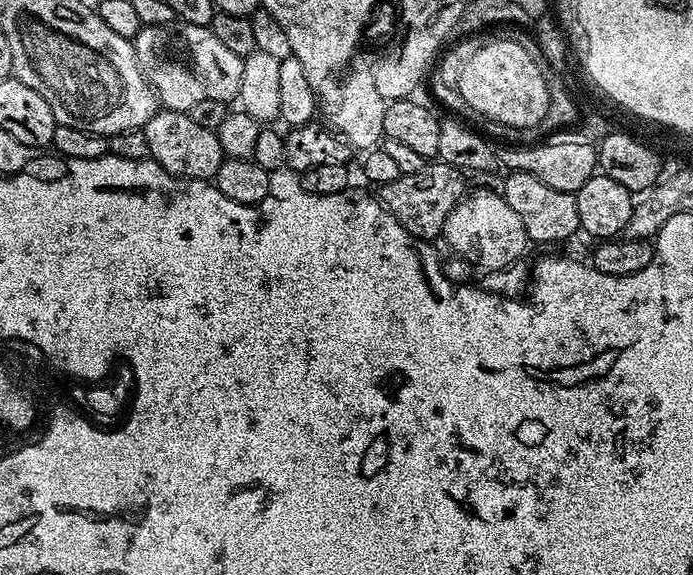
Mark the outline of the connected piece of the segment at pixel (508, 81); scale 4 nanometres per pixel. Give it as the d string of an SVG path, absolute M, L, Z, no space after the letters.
M491 40L462 69L458 81L462 98L480 115L496 123L518 128L534 127L546 115L548 90L546 72L516 40Z

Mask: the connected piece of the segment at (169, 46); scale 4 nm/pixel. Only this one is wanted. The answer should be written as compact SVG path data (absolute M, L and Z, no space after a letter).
M179 18L162 26L141 27L132 41L142 74L169 112L188 112L198 102L232 102L240 95L242 58L214 38L211 27L194 26Z

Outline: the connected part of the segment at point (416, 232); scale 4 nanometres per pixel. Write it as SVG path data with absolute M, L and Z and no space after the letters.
M443 162L425 163L418 174L400 175L389 184L379 185L378 199L392 217L412 236L429 242L443 233L447 216L466 196L465 173Z

